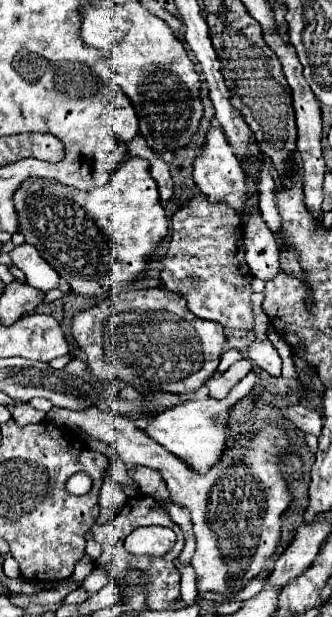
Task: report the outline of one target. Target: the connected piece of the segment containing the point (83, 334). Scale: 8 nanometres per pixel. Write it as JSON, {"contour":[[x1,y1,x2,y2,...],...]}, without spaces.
{"contour":[[139,288,127,292,109,292,101,302,79,310,71,318,71,332,79,348,87,354,87,370,97,380,121,380,133,388,143,388,145,396,155,392,185,394,199,390,217,370,223,346,227,342,221,324,201,320,185,306,185,298,177,292,155,288]]}

